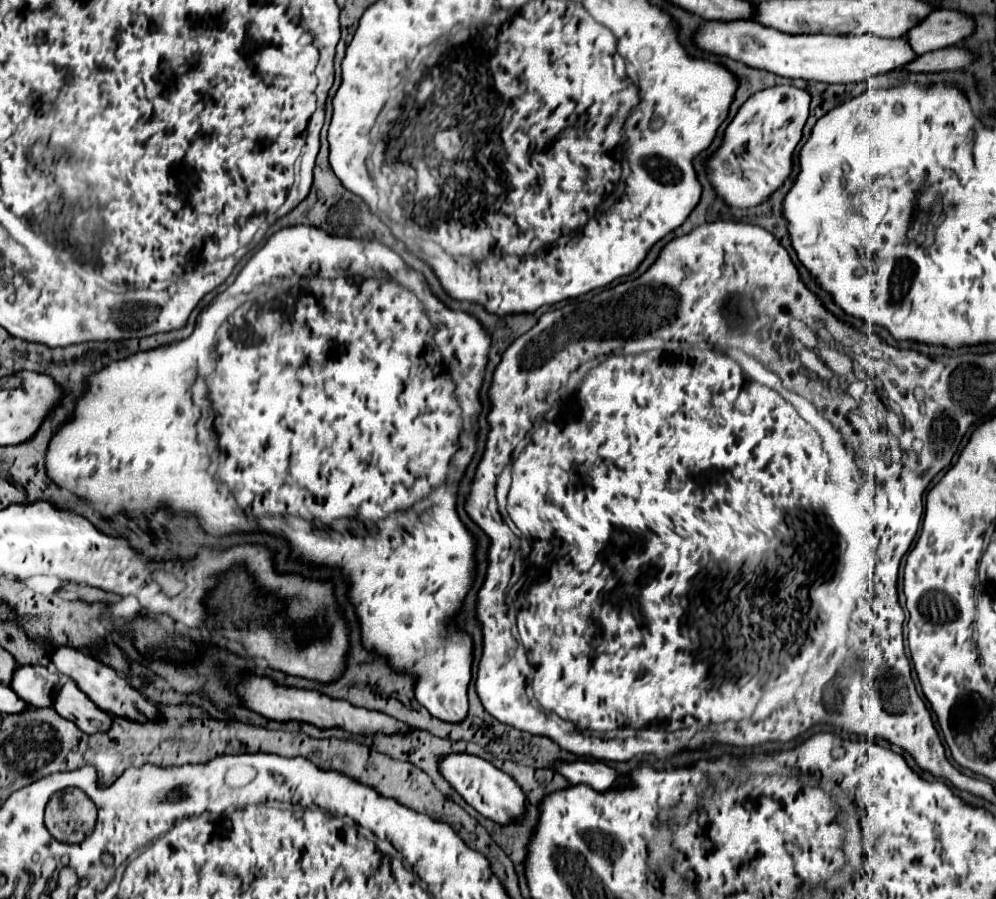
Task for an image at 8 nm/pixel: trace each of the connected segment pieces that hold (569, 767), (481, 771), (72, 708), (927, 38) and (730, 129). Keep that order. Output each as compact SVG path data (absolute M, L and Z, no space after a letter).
M565 761L565 765L561 765L557 773L561 773L567 781L571 781L571 785L583 783L597 791L605 791L621 783L617 771L601 761L569 761L569 763Z
M451 753L447 757L439 759L439 773L443 779L473 807L477 809L483 817L493 819L495 823L509 823L509 821L519 821L523 811L525 811L525 793L517 787L517 783L493 767L489 761L477 757L477 755L465 755L465 753Z
M67 681L57 689L57 697L53 701L53 709L69 721L73 721L85 733L97 733L109 729L109 713L101 711L77 685L75 681Z
M935 9L921 23L909 29L903 37L909 41L915 55L923 55L935 49L951 47L963 37L971 35L973 21L959 11Z
M779 85L779 87L769 87L765 91L757 91L749 101L745 101L733 121L727 125L721 147L709 157L703 167L707 173L709 183L713 185L717 197L733 207L733 209L751 209L761 205L761 201L769 199L793 173L793 151L801 141L803 135L803 125L809 117L809 103L811 97L807 91L791 87L791 85Z

